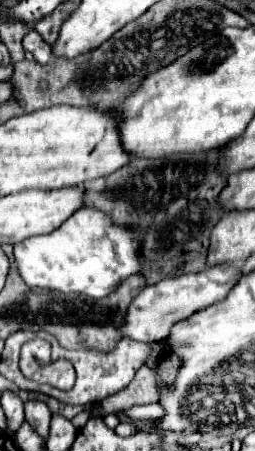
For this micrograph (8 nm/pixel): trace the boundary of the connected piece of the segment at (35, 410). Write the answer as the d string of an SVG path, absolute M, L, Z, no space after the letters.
M26 401L24 403L24 415L26 415L26 421L40 433L40 435L48 435L48 429L50 429L50 409L46 403L42 401Z

